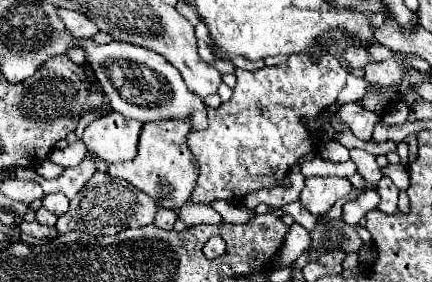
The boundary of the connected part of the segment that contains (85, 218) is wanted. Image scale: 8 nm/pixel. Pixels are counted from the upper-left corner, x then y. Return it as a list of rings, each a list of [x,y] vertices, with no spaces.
[[[96,172],[88,180],[88,184],[76,194],[76,198],[70,202],[70,210],[58,218],[56,230],[60,234],[70,232],[70,230],[82,230],[94,236],[104,234],[104,210],[106,210],[106,232],[114,234],[124,228],[140,228],[140,226],[152,224],[158,208],[156,208],[156,202],[148,194],[128,184],[126,180],[112,178],[106,172]]]

